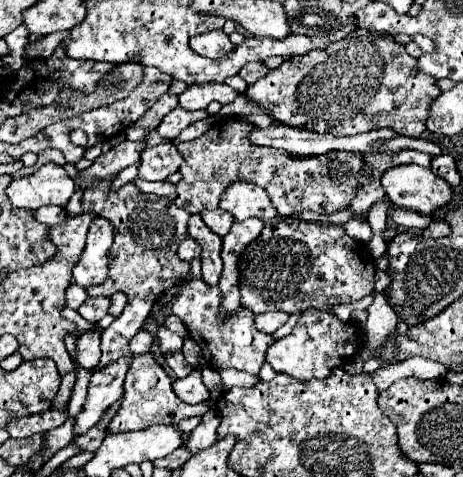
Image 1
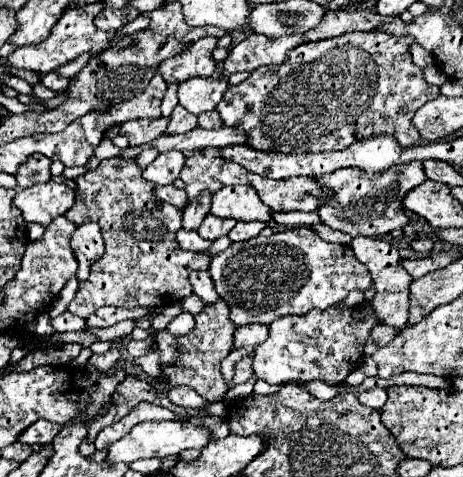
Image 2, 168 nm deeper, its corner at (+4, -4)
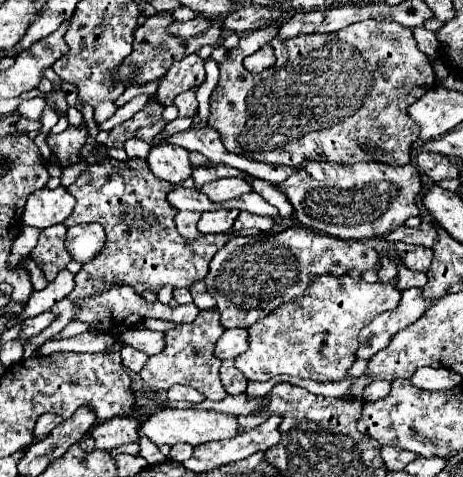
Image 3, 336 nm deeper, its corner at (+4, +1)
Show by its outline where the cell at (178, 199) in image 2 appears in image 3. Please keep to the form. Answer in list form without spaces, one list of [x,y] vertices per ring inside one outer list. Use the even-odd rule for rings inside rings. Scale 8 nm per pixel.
[[[178,187],[176,191],[172,191],[168,195],[168,201],[176,207],[176,209],[188,209],[188,211],[212,211],[212,209],[218,209],[216,203],[208,201],[206,195],[202,195],[200,191],[196,189],[184,189],[184,187]]]

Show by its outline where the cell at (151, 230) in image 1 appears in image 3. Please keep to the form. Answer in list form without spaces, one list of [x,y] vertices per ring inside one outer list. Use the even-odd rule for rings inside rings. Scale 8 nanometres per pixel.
[[[110,159],[100,165],[90,165],[86,171],[68,187],[68,193],[74,195],[76,207],[74,213],[64,221],[67,228],[96,222],[106,231],[106,243],[102,251],[86,263],[80,273],[76,273],[76,287],[74,291],[60,299],[50,313],[56,315],[54,323],[50,323],[40,335],[28,339],[24,345],[24,359],[36,355],[44,341],[52,339],[58,331],[70,323],[76,315],[76,299],[98,295],[100,291],[108,289],[112,283],[122,283],[134,287],[138,293],[152,291],[158,293],[164,285],[172,287],[190,287],[196,281],[202,281],[208,273],[208,263],[228,243],[228,235],[202,235],[200,239],[184,239],[178,235],[174,225],[174,215],[178,213],[176,207],[168,203],[168,191],[174,191],[174,183],[164,183],[152,175],[148,163],[144,159],[130,159],[120,163]]]

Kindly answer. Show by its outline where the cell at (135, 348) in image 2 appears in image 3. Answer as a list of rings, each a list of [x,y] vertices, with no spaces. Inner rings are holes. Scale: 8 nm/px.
[[[128,329],[122,335],[118,335],[118,341],[124,341],[126,345],[136,347],[138,351],[144,351],[146,355],[158,355],[164,349],[164,333],[154,333],[146,329]]]

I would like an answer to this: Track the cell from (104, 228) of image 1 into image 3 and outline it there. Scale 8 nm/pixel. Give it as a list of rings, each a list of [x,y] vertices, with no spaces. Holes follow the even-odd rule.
[[[84,223],[70,227],[66,233],[66,249],[74,261],[88,263],[104,247],[106,233],[100,223]]]

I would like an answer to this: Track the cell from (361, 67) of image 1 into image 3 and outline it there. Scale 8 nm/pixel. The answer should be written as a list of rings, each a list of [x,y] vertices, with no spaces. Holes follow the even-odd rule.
[[[370,19],[370,21],[354,23],[352,27],[340,29],[332,35],[312,33],[312,35],[296,35],[292,39],[278,39],[276,37],[276,25],[268,25],[264,29],[244,33],[240,37],[240,43],[268,43],[274,49],[276,63],[270,69],[266,69],[258,75],[250,73],[250,71],[244,71],[242,59],[248,53],[246,53],[244,45],[238,45],[234,49],[230,49],[226,61],[218,65],[220,67],[220,81],[218,81],[218,85],[216,85],[216,89],[210,97],[208,127],[214,127],[220,133],[222,143],[226,145],[226,149],[230,153],[244,155],[246,159],[252,159],[252,161],[262,161],[262,163],[270,163],[270,165],[286,165],[286,167],[298,167],[304,161],[328,161],[328,163],[338,163],[338,165],[354,165],[354,163],[360,163],[360,161],[380,161],[378,155],[372,155],[372,149],[378,147],[378,149],[382,149],[382,163],[388,163],[388,165],[408,165],[410,163],[410,149],[412,149],[412,143],[418,139],[420,127],[408,117],[406,109],[408,109],[410,103],[414,103],[418,97],[422,97],[436,83],[436,75],[432,71],[432,65],[430,65],[428,57],[424,53],[420,53],[418,47],[416,47],[412,29],[402,27],[400,23],[396,23],[392,19]]]

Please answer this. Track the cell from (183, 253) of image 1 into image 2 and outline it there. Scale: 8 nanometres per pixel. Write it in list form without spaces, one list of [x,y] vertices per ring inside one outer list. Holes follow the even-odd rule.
[[[178,230],[178,244],[182,250],[190,250],[190,252],[206,252],[212,242],[210,240],[204,240],[198,236],[198,232],[194,230]]]

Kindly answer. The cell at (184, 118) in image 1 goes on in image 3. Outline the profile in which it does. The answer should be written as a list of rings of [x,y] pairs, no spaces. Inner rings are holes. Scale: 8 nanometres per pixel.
[[[196,89],[184,91],[174,99],[174,105],[180,111],[180,117],[194,117],[198,111],[198,101],[196,101]]]

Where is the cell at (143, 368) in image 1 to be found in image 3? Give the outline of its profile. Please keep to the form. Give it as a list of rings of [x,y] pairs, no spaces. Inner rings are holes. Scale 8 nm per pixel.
[[[114,417],[110,421],[102,421],[92,429],[92,437],[96,441],[96,449],[112,451],[126,443],[138,441],[138,419],[132,417]]]

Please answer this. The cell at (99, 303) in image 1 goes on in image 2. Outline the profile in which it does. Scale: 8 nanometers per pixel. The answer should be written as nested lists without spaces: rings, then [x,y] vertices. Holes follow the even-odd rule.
[[[64,312],[58,318],[52,318],[52,326],[56,332],[82,332],[86,328],[86,320],[72,316],[70,312]]]

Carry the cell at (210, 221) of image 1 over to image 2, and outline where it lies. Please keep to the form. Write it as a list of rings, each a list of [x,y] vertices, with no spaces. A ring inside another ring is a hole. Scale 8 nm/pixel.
[[[208,214],[208,216],[204,218],[204,222],[202,222],[202,226],[198,228],[198,234],[200,234],[202,238],[214,242],[216,238],[228,234],[228,232],[234,228],[234,224],[236,224],[236,220],[218,218],[218,216],[214,216],[214,214]]]

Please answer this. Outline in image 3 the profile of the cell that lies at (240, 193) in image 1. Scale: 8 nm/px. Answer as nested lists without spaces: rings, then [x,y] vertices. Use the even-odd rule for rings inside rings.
[[[218,179],[218,181],[206,183],[206,187],[200,187],[200,191],[204,195],[208,195],[210,201],[222,203],[222,201],[228,201],[228,199],[236,199],[244,193],[250,193],[252,185],[244,179]]]

